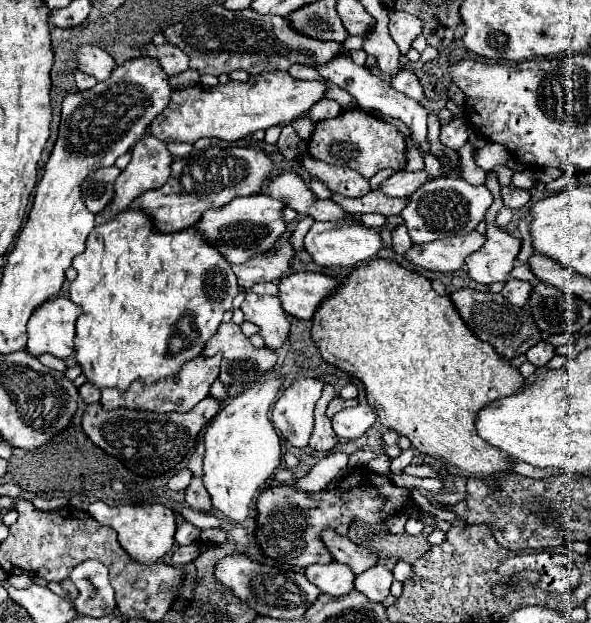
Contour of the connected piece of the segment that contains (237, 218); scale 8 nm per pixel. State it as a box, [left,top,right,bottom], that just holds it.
[194,193,286,263]

